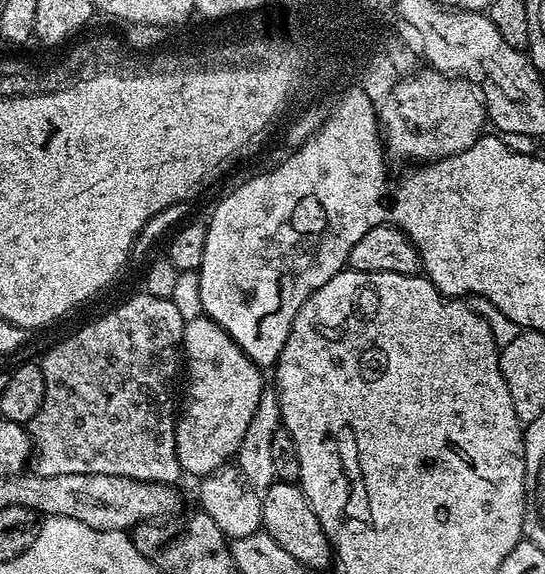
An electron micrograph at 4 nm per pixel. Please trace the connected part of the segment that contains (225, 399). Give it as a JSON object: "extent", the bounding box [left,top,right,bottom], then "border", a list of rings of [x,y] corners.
{"extent":[175,316,265,475],"border":[[[206,316],[185,322],[181,354],[185,359],[187,399],[184,402],[182,399],[175,423],[175,447],[179,468],[184,475],[212,474],[214,470],[228,465],[239,451],[241,436],[245,436],[245,428],[249,428],[249,420],[253,418],[253,412],[265,392],[264,371],[254,362],[250,362],[242,348],[214,320]]]}

